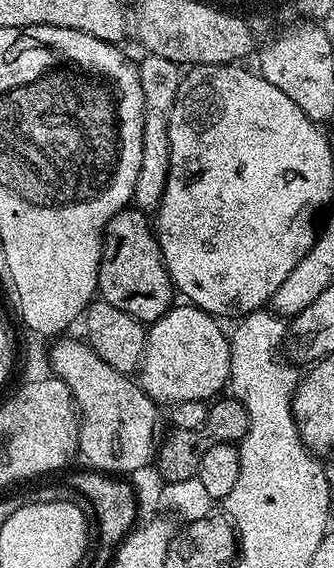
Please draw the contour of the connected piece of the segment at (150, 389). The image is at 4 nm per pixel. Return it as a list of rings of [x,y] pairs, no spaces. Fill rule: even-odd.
[[[194,305],[172,306],[161,318],[146,328],[147,344],[143,361],[137,368],[140,389],[160,405],[174,405],[181,401],[211,401],[228,386],[231,378],[231,340],[226,330],[219,328],[220,320]]]

